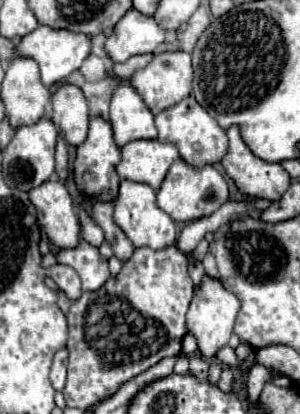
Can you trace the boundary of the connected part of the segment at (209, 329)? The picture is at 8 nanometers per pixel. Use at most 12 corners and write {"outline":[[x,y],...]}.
{"outline":[[203,275],[187,329],[203,357],[229,343],[241,301]]}

